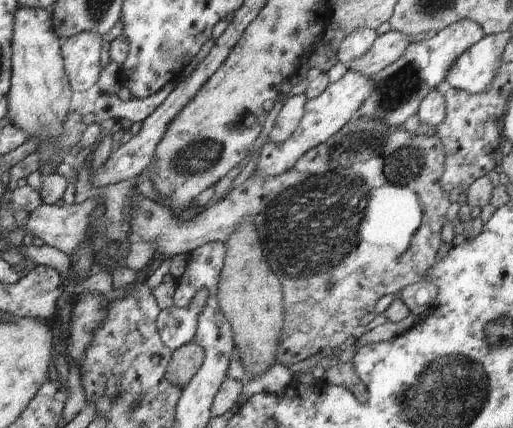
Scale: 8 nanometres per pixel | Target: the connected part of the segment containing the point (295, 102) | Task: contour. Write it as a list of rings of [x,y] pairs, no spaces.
[[[305,94],[292,95],[283,102],[283,107],[269,134],[268,142],[282,144],[296,130],[303,117],[306,102]]]

